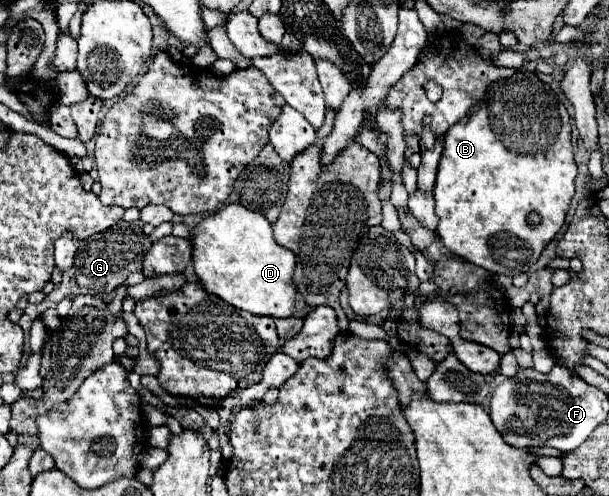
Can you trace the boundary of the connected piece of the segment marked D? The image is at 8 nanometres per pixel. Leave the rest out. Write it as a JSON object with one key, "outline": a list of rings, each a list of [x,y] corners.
{"outline":[[[228,204],[202,220],[192,236],[194,272],[202,286],[226,300],[234,308],[258,316],[290,318],[296,306],[294,254],[280,246],[272,234],[270,222],[242,204]]]}

